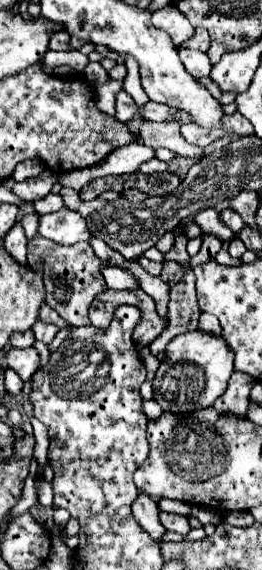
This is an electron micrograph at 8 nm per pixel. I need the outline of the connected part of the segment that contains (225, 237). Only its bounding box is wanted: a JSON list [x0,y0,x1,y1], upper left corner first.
[196,209,236,243]

